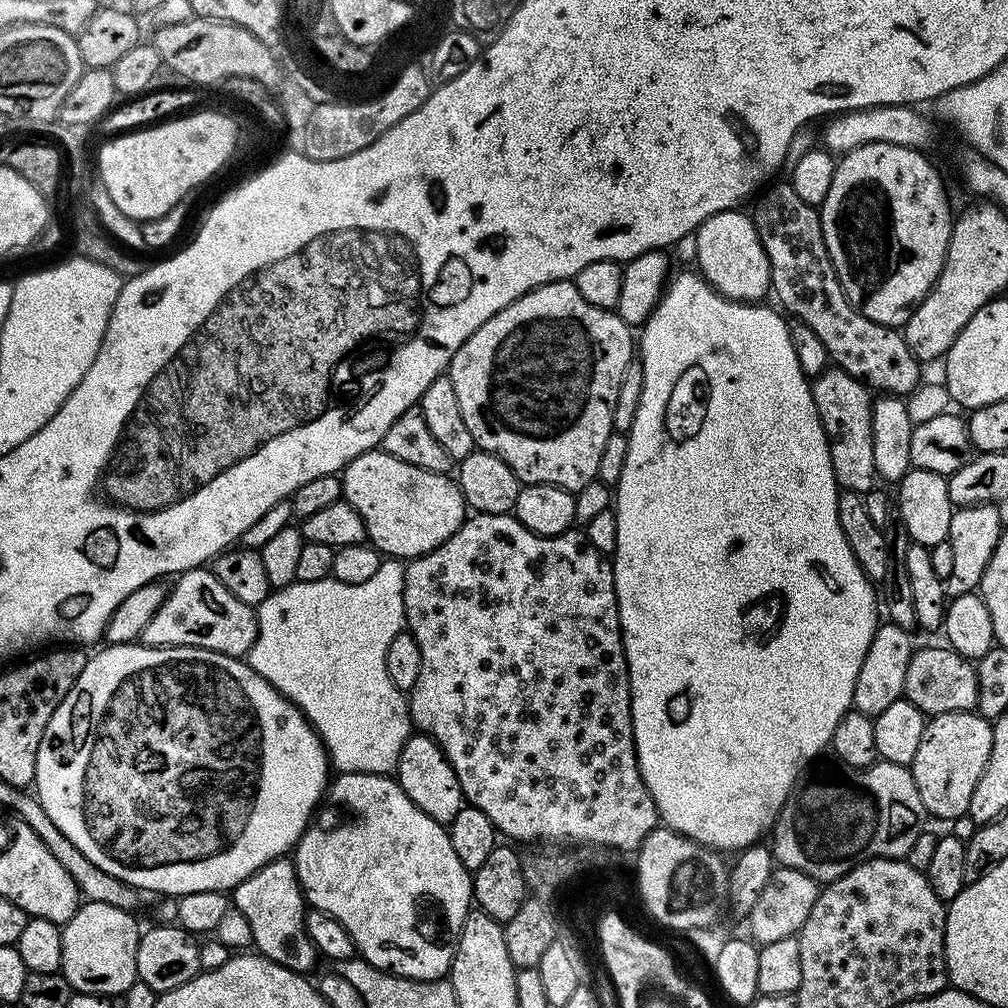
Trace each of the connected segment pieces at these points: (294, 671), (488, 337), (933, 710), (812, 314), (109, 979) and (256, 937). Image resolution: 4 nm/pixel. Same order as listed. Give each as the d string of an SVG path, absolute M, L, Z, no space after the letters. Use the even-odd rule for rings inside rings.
M396 558L381 559L378 566L378 574L370 578L370 582L358 582L347 584L338 582L331 578L319 580L318 582L302 582L297 580L294 584L288 584L279 590L269 592L266 602L262 602L256 614L256 625L260 628L256 635L254 646L246 657L247 664L254 669L266 682L270 682L279 692L296 705L303 712L313 730L320 736L324 749L328 751L328 759L331 767L337 773L361 772L362 774L374 774L375 776L386 776L395 773L398 766L398 758L402 754L402 746L406 746L409 736L413 735L412 715L408 713L408 696L399 692L390 682L390 674L386 674L386 650L390 650L390 642L399 632L405 631L406 621L404 619L404 569L405 565Z
M559 280L553 284L544 284L540 288L526 293L522 298L510 302L510 306L506 306L506 310L498 310L498 314L494 314L494 318L482 322L482 326L478 326L478 330L474 330L474 334L470 334L470 338L466 338L466 342L462 342L462 346L448 363L446 373L450 382L454 382L458 406L462 409L462 418L466 421L470 434L474 434L477 449L502 458L502 462L506 462L506 466L510 466L510 470L514 470L521 485L553 484L574 494L582 486L597 479L598 462L602 462L602 450L606 450L606 442L614 435L612 419L620 387L626 370L634 363L634 332L633 336L632 332L630 325L622 322L622 318L616 315L615 311L590 306L590 302L586 302L586 298L582 298L582 294L578 294L572 280Z
M917 647L910 658L910 666L906 666L903 699L918 706L918 710L928 718L951 712L971 712L978 702L978 674L975 663L955 652L952 647L943 647Z
M790 182L775 184L759 195L760 200L755 210L752 210L753 224L770 262L773 293L776 292L781 304L795 315L795 319L817 334L826 346L829 361L835 367L841 368L855 380L861 380L865 386L877 393L907 398L922 383L922 361L912 353L910 346L906 346L906 338L900 328L870 322L866 314L862 314L848 301L848 295L842 290L842 282L836 277L834 262L826 250L819 211L813 205L803 202Z
M93 900L81 903L80 909L70 918L70 922L62 925L62 962L60 971L64 973L66 982L70 982L73 993L85 992L91 996L105 998L123 997L126 990L138 979L136 975L136 959L138 958L138 942L141 925L136 925L137 917L118 906L106 906L106 902Z
M291 859L271 860L266 866L262 866L254 874L250 874L250 878L243 880L237 888L231 889L230 904L231 907L242 910L246 922L250 922L252 942L259 955L274 961L275 964L286 966L292 972L301 974L308 974L308 971L315 966L316 960L318 961L318 953L314 942L310 942L310 934L306 934L306 922L304 921L306 901L304 891L300 889L300 883L296 877L295 863Z

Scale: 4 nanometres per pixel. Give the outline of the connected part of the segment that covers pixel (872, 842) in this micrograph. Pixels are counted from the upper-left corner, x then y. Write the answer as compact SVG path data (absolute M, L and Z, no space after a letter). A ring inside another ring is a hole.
M835 758L824 759L817 759L800 773L780 815L776 817L770 832L770 847L777 865L798 870L823 886L842 878L842 874L863 860L899 860L907 857L910 846L914 846L926 830L926 813L911 767L880 760L869 768L852 768Z

